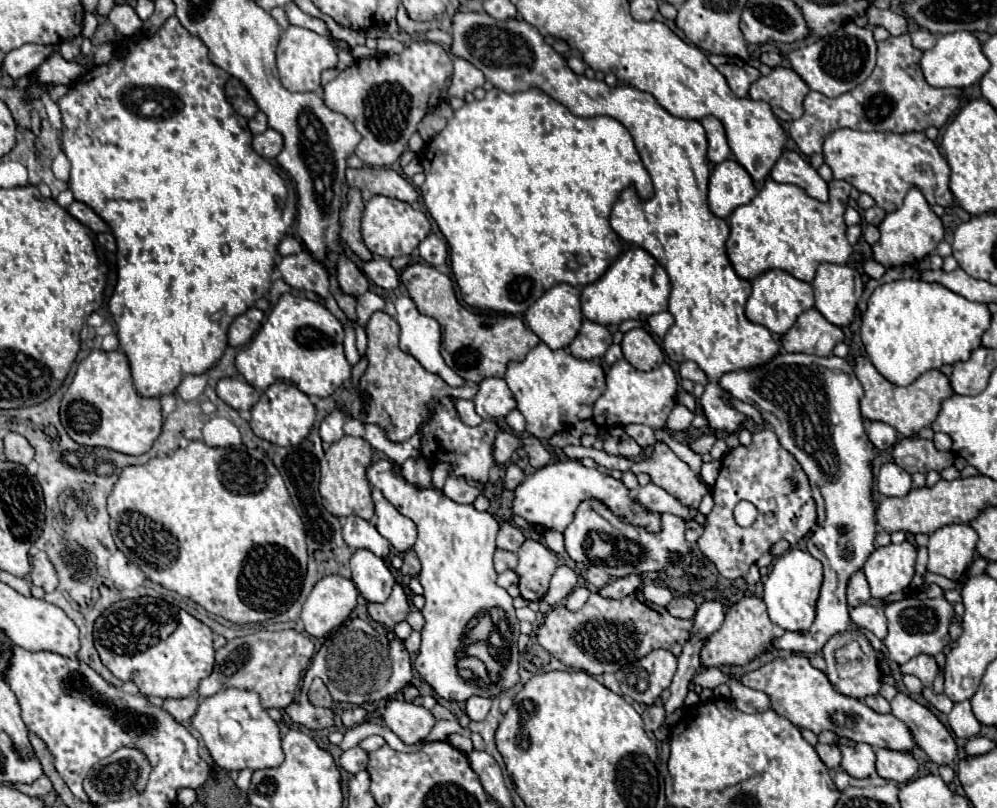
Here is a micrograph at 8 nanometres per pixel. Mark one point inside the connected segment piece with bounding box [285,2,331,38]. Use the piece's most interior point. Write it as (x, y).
(297, 17)

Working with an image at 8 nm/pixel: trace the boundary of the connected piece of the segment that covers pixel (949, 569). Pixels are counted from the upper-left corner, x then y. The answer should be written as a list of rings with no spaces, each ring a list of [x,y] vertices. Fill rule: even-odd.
[[[949,524],[929,536],[927,572],[959,580],[973,560],[977,532],[967,524]]]

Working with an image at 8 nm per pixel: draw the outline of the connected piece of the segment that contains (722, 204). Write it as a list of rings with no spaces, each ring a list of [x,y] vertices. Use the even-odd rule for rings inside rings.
[[[733,158],[717,164],[709,178],[709,208],[719,218],[729,218],[729,214],[749,204],[757,196],[757,188],[747,174],[747,170]]]

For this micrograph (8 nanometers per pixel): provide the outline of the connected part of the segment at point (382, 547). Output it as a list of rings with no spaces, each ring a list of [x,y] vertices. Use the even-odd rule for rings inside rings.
[[[349,516],[343,522],[343,540],[353,550],[365,548],[379,558],[389,556],[389,542],[377,532],[377,528],[371,522],[361,520],[359,516]]]

